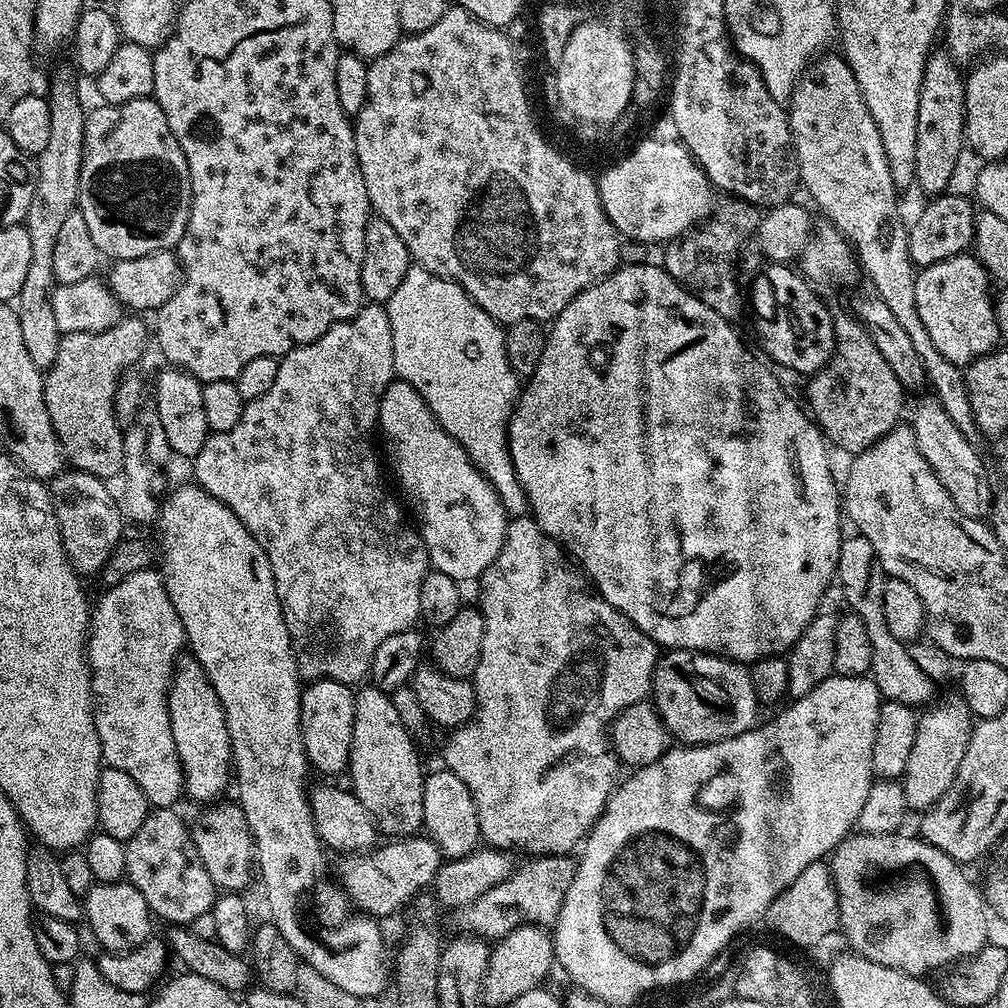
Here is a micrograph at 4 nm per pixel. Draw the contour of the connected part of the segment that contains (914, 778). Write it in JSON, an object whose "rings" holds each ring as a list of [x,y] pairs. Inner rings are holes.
{"rings":[[[955,699],[944,700],[940,705],[937,703],[919,713],[914,746],[910,749],[910,758],[906,761],[902,777],[909,809],[927,810],[934,807],[938,798],[950,790],[958,774],[958,766],[962,766],[962,754],[966,754],[966,746],[972,737],[974,717],[963,699]]]}

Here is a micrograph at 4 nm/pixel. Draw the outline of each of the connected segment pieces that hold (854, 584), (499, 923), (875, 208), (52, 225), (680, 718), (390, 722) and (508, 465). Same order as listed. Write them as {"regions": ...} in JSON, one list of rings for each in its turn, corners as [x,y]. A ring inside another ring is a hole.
{"regions":[[[[859,534],[845,535],[840,541],[838,566],[835,579],[840,584],[840,592],[849,604],[851,615],[862,618],[862,626],[866,626],[866,634],[870,634],[872,647],[872,670],[870,678],[878,686],[884,700],[893,700],[913,706],[928,706],[933,703],[932,695],[936,688],[932,680],[916,665],[914,657],[908,653],[909,645],[903,640],[894,638],[886,626],[886,573],[878,562],[878,554],[874,554],[874,546],[868,539]]],[[[568,854],[536,856],[529,860],[532,861],[522,868],[517,867],[505,880],[498,882],[498,886],[486,890],[482,898],[459,909],[461,933],[495,942],[522,924],[555,925],[566,890],[570,890],[570,882],[576,873],[576,860]]],[[[821,55],[805,71],[786,104],[800,184],[852,245],[863,275],[868,275],[872,283],[871,291],[890,306],[894,318],[906,329],[926,370],[935,399],[963,436],[972,443],[979,443],[982,437],[974,422],[963,369],[939,353],[922,318],[918,318],[918,306],[914,302],[916,272],[908,253],[909,225],[900,217],[898,189],[890,174],[882,134],[878,134],[878,126],[874,126],[874,118],[870,118],[862,90],[843,55],[828,55]]],[[[60,72],[52,80],[52,89],[46,92],[50,106],[50,138],[46,150],[38,154],[40,168],[35,169],[36,189],[30,202],[23,225],[30,234],[30,267],[22,290],[17,294],[14,307],[18,322],[22,326],[22,342],[34,366],[42,370],[52,367],[54,358],[58,358],[61,332],[58,330],[58,318],[54,318],[52,291],[56,289],[54,278],[54,242],[62,227],[66,214],[70,214],[80,198],[80,171],[84,157],[84,121],[86,108],[80,105],[80,96],[76,93],[76,84],[68,72]]],[[[674,648],[661,655],[664,663],[660,672],[654,670],[650,700],[668,731],[681,745],[699,746],[722,742],[757,727],[758,701],[750,682],[750,671],[745,665],[723,656],[716,657],[716,672],[704,668],[704,652],[688,656],[689,648]],[[704,668],[704,672],[700,672]]],[[[375,686],[361,687],[355,693],[354,702],[354,738],[350,742],[350,758],[346,769],[347,775],[352,775],[351,791],[356,793],[358,802],[370,810],[376,819],[376,827],[388,838],[403,838],[415,836],[423,829],[422,790],[426,768],[420,765],[420,756],[416,753],[413,733],[406,730],[402,718],[398,718],[398,710],[394,710],[394,702],[389,693]]],[[[419,266],[408,269],[402,286],[386,302],[390,318],[390,334],[394,342],[396,376],[405,380],[430,406],[434,418],[466,450],[474,466],[494,486],[504,503],[504,509],[513,517],[529,511],[528,499],[514,468],[508,449],[508,423],[512,409],[522,391],[521,381],[506,358],[505,329],[482,306],[478,306],[453,280],[430,274]]]]}

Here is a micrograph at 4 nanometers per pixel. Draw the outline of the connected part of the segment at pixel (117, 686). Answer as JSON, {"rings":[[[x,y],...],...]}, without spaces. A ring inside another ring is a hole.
{"rings":[[[145,570],[130,574],[130,578],[111,585],[107,591],[97,604],[95,601],[91,609],[92,621],[88,624],[88,670],[92,673],[92,698],[100,755],[107,767],[122,770],[138,782],[152,808],[171,808],[179,805],[180,796],[182,800],[185,795],[184,771],[174,746],[174,734],[170,734],[168,713],[168,687],[172,684],[172,670],[186,648],[184,627],[159,571]]]}

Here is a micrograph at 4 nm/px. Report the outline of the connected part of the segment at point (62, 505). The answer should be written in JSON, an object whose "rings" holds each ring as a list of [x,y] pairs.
{"rings":[[[65,470],[51,481],[52,511],[56,513],[56,520],[60,523],[64,553],[77,573],[103,573],[112,551],[122,539],[120,531],[123,530],[125,521],[117,497],[115,500],[108,488],[111,487],[94,474],[75,470]]]}

